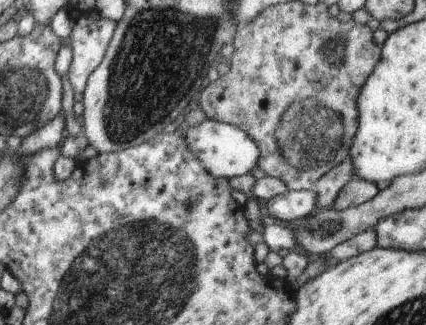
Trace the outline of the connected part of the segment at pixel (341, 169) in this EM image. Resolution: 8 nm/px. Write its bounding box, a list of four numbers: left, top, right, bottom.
[314,157,354,209]

